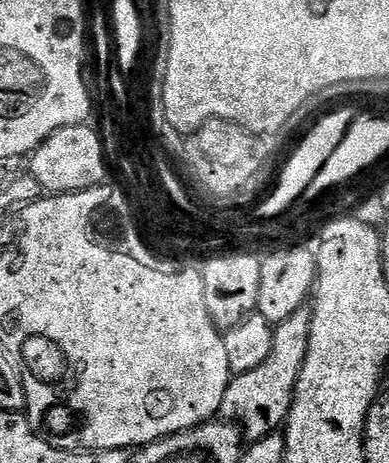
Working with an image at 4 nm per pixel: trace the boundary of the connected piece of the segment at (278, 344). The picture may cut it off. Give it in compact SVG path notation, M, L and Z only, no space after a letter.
M303 307L274 325L272 351L260 367L239 377L231 376L228 391L224 391L221 420L238 426L243 438L253 443L269 433L279 432L286 424L286 416L294 402L296 383L300 379L300 367L304 367L304 355L308 355L311 310Z

